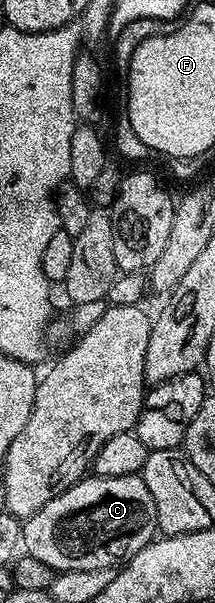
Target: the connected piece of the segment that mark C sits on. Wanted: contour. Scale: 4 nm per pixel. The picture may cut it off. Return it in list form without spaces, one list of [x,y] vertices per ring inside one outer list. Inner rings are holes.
[[[140,474],[98,478],[85,476],[69,485],[66,492],[56,494],[34,516],[22,526],[22,546],[34,560],[42,560],[53,572],[61,570],[93,570],[94,568],[116,568],[133,558],[157,537],[154,496],[146,488]]]

